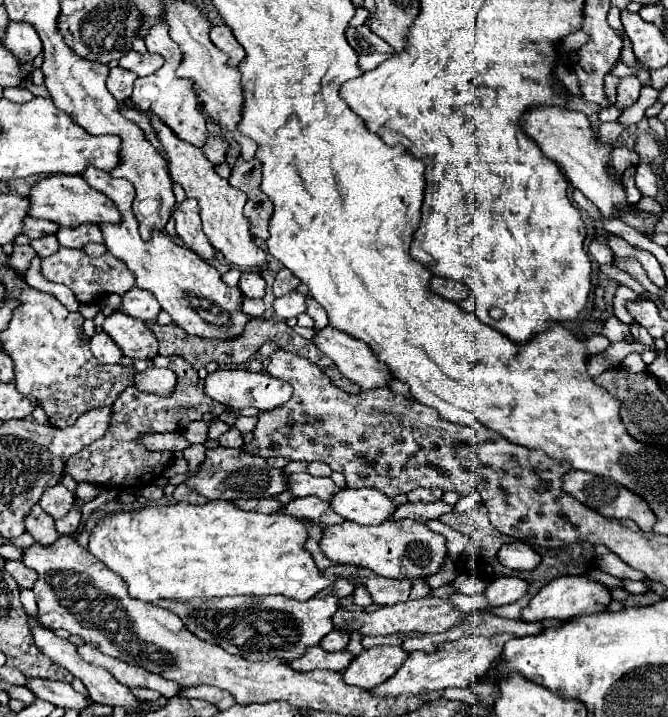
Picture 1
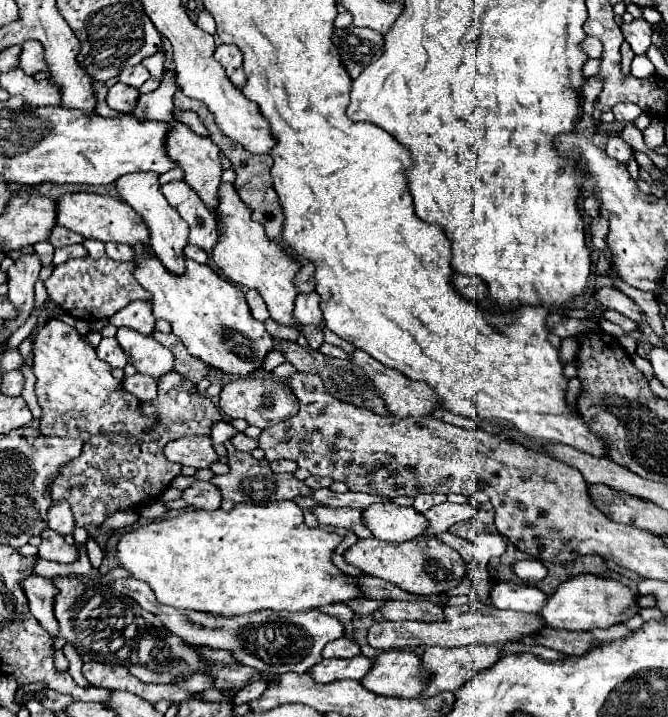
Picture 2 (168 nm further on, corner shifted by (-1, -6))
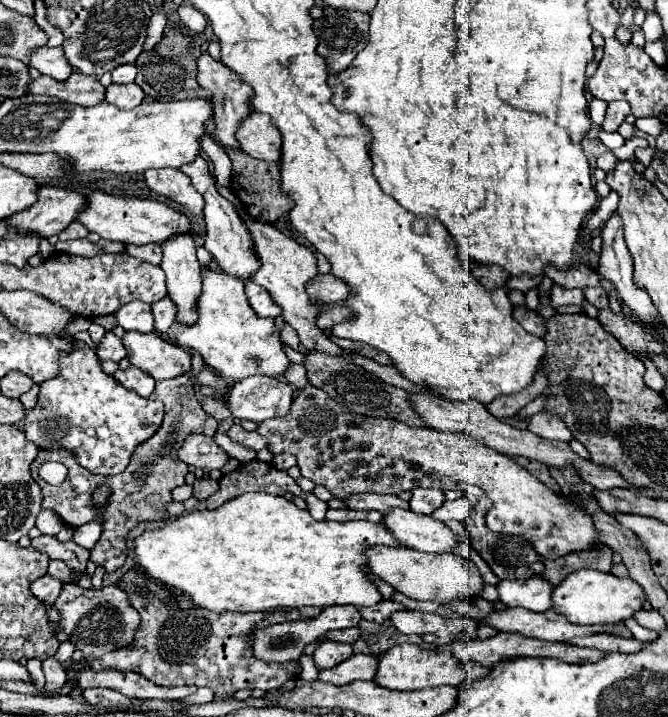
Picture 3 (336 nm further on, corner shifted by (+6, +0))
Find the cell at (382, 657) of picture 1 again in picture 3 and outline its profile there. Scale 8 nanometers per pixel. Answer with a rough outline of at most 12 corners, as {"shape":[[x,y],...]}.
{"shape":[[396,644],[374,682],[388,690],[460,686],[488,674],[448,650]]}

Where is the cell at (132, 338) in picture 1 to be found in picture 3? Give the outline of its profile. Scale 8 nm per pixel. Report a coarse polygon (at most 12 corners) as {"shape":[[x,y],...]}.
{"shape":[[126,332],[130,364],[154,380],[190,370],[190,352],[156,332]]}

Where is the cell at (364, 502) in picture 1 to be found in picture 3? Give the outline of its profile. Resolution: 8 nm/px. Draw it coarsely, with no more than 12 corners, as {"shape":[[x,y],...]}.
{"shape":[[404,508],[382,524],[402,546],[452,552],[444,522]]}

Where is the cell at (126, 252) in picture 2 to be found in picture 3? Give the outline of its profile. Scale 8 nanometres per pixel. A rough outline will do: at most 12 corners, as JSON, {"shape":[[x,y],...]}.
{"shape":[[126,244],[124,252],[150,262],[160,264],[160,244],[134,246]]}

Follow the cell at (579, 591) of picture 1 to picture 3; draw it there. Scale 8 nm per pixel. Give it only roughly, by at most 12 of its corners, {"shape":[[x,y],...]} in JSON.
{"shape":[[578,570],[554,586],[568,622],[614,624],[642,608],[630,578]]}

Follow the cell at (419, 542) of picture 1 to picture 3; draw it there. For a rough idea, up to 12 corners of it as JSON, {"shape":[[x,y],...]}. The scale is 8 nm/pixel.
{"shape":[[406,546],[364,550],[374,576],[414,600],[478,596],[460,554]]}

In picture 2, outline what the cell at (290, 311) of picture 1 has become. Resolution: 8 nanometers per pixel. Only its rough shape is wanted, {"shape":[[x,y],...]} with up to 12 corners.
{"shape":[[299,294],[293,316],[301,324],[321,324],[319,294]]}

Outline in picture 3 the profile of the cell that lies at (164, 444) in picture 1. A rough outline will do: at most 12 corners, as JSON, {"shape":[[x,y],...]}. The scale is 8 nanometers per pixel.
{"shape":[[188,434],[178,458],[220,470],[228,454],[204,434]]}

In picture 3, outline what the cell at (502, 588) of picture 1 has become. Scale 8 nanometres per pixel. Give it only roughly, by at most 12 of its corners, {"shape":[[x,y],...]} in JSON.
{"shape":[[540,576],[500,580],[500,602],[534,612],[552,608],[554,586]]}

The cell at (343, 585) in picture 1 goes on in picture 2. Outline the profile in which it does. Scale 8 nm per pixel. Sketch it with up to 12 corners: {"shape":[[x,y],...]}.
{"shape":[[371,598],[351,600],[355,614],[367,616],[379,610],[383,602]]}

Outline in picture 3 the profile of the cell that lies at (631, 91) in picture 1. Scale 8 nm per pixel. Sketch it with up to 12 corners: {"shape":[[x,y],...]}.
{"shape":[[624,100],[608,104],[602,128],[616,132],[616,128],[630,114],[630,104]]}

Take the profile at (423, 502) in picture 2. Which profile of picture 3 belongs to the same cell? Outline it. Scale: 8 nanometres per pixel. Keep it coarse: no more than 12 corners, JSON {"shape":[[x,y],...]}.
{"shape":[[412,490],[410,510],[430,514],[442,502],[442,490]]}

